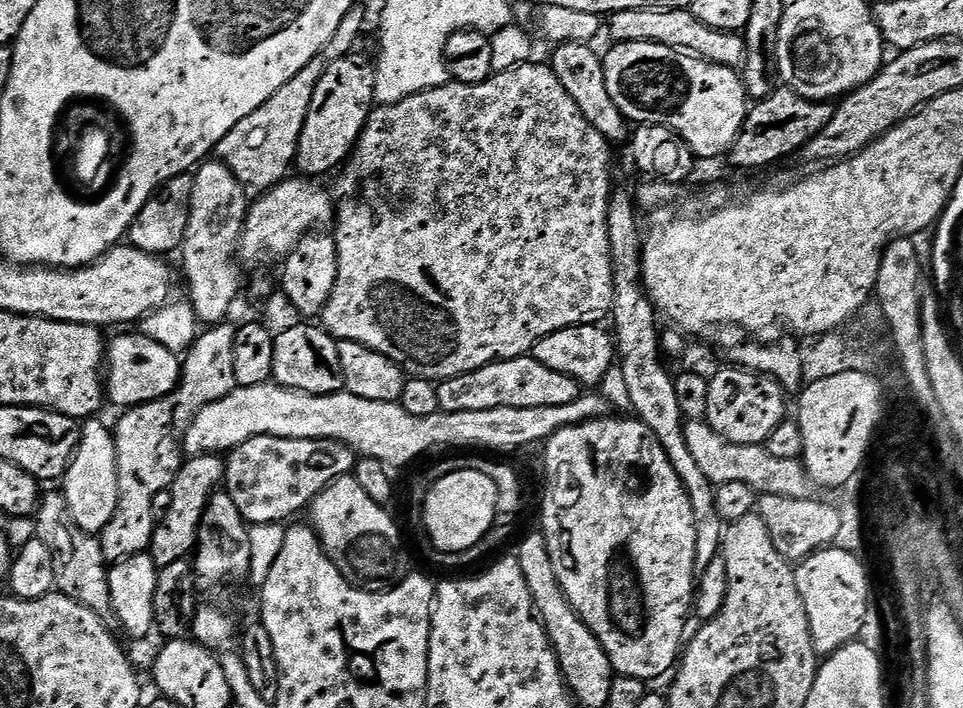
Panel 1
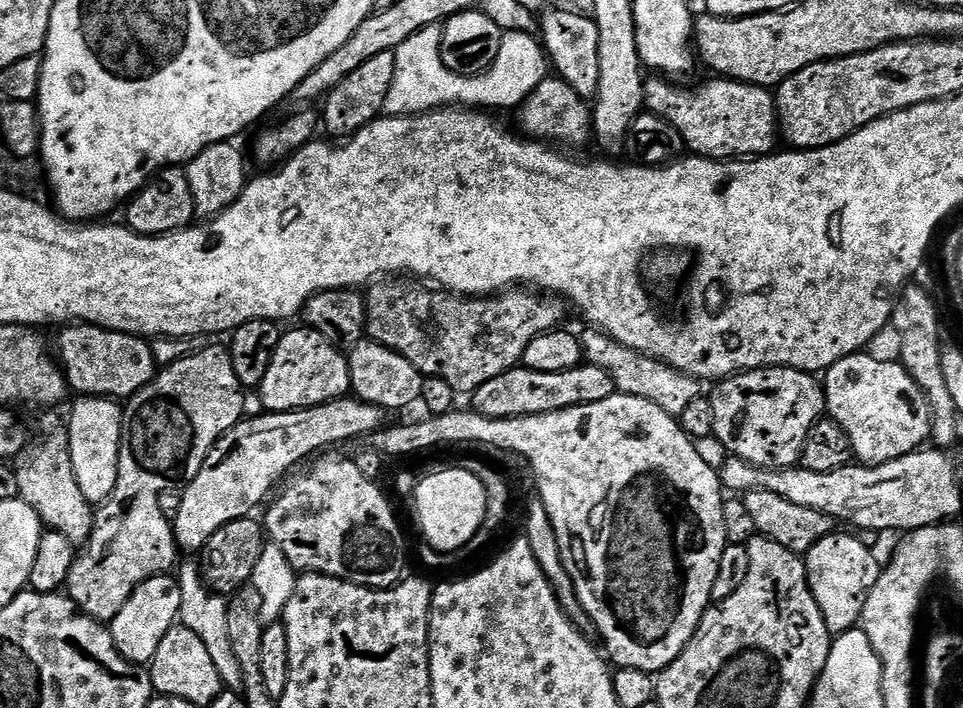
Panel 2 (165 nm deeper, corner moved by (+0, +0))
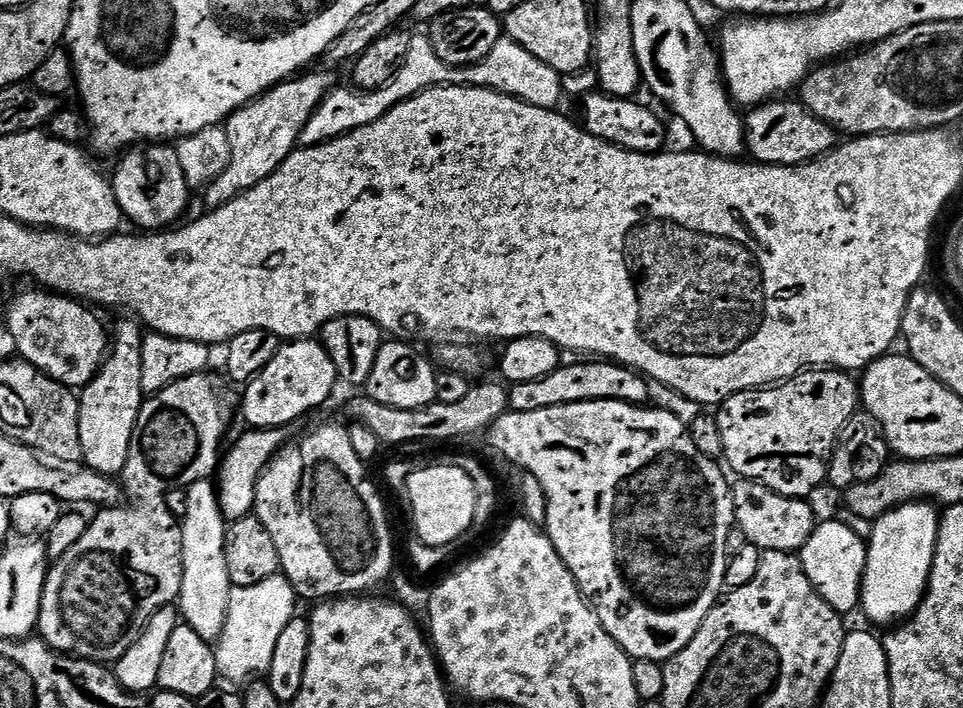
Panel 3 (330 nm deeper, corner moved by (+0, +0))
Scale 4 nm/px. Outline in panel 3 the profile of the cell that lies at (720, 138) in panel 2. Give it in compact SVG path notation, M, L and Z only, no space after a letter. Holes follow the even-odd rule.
M773 98L757 104L746 116L746 152L757 164L809 164L837 147L835 128L819 120L795 99L788 99L792 98Z

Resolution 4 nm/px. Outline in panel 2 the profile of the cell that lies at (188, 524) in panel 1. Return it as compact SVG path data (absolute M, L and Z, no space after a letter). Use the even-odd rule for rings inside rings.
M341 398L339 400L331 400L325 404L319 404L313 408L299 408L296 412L264 412L259 414L251 420L251 418L245 418L240 421L240 423L235 424L228 433L225 434L220 441L217 442L214 447L210 450L210 454L206 458L206 462L202 462L202 470L198 470L198 478L194 478L188 484L185 484L181 496L181 506L178 509L178 516L176 520L172 521L172 532L176 535L176 546L181 553L193 552L193 554L199 553L203 548L204 544L207 543L208 539L215 534L216 531L222 529L222 526L226 526L227 523L234 522L236 519L242 519L244 517L251 517L253 515L256 507L263 502L268 496L268 491L275 486L276 482L279 480L280 476L284 476L288 471L291 470L295 464L300 464L303 462L307 456L315 457L317 454L315 452L320 452L323 448L332 448L335 444L344 444L347 440L356 440L359 438L367 438L371 432L377 432L381 428L385 427L386 417L385 409L374 406L373 404L367 404L365 400L357 400L355 398Z

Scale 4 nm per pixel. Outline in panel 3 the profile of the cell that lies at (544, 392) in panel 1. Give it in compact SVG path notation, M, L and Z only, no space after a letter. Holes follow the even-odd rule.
M583 362L556 368L546 378L538 378L538 382L511 385L508 388L508 407L514 412L529 412L587 400L621 400L627 404L640 406L649 399L649 387L649 383L641 373L625 368L623 364Z

